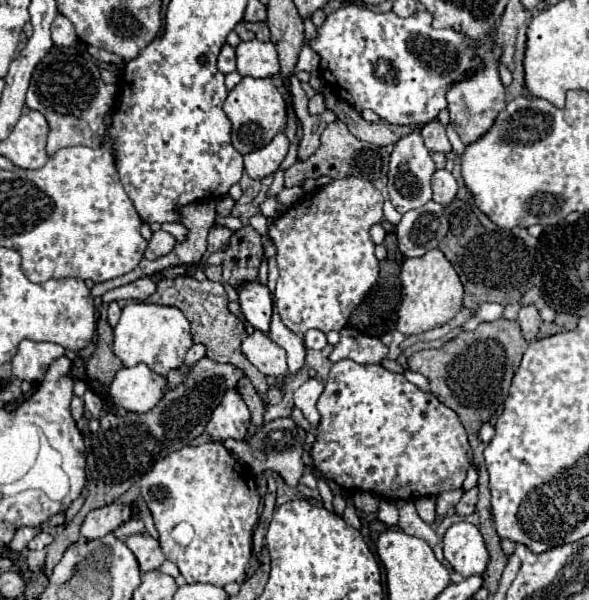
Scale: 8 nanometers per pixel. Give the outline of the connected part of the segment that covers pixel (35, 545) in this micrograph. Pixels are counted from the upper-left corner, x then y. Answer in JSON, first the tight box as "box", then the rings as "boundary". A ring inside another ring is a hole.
{"box":[27,532,54,550],"boundary":[[[40,532],[27,545],[28,549],[41,550],[53,542],[54,538],[47,532]],[[37,540],[37,542],[35,542]]]}

